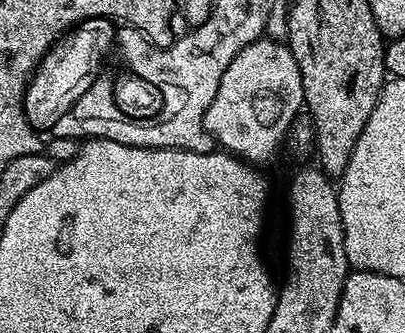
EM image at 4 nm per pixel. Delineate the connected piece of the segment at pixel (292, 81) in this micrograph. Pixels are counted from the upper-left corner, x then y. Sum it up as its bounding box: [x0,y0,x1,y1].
[204,39,304,163]

